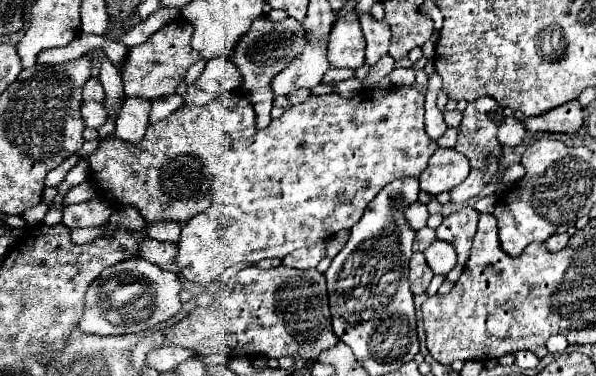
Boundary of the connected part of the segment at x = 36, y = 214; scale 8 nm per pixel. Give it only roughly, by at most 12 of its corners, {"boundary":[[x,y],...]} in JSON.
{"boundary":[[47,205],[27,209],[21,217],[33,227],[39,225],[47,213]]}

